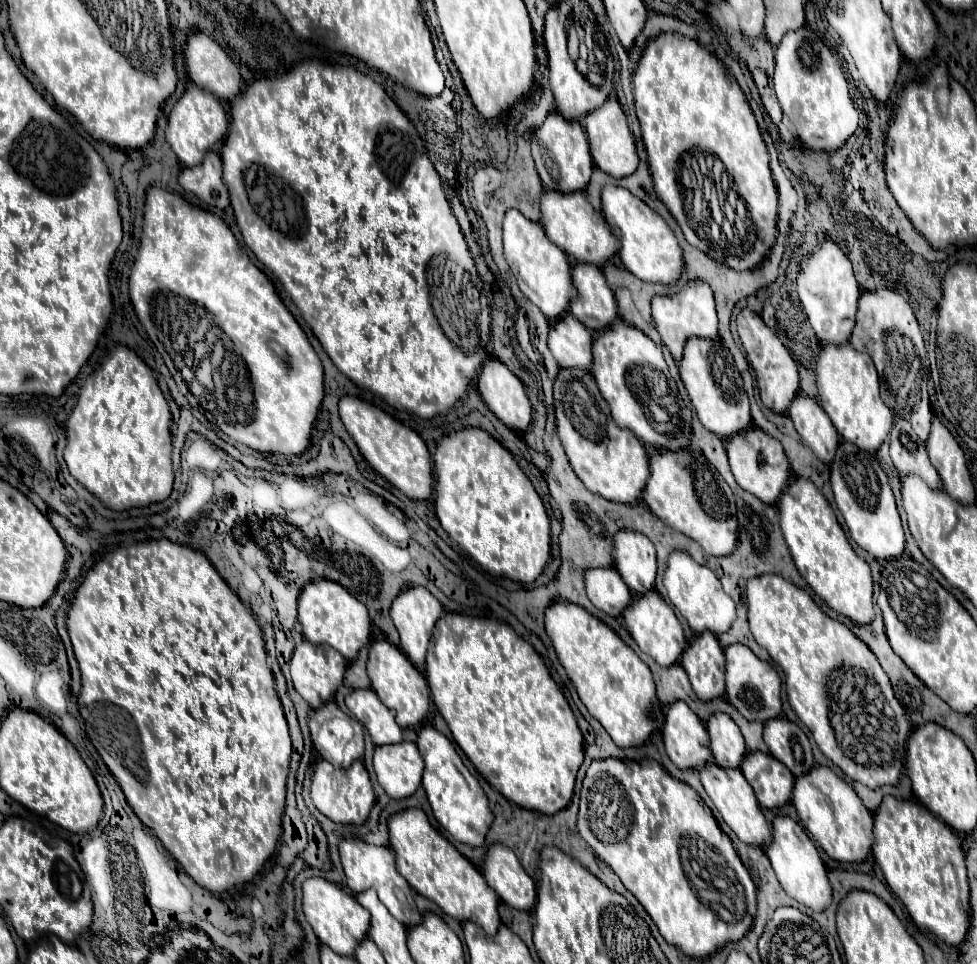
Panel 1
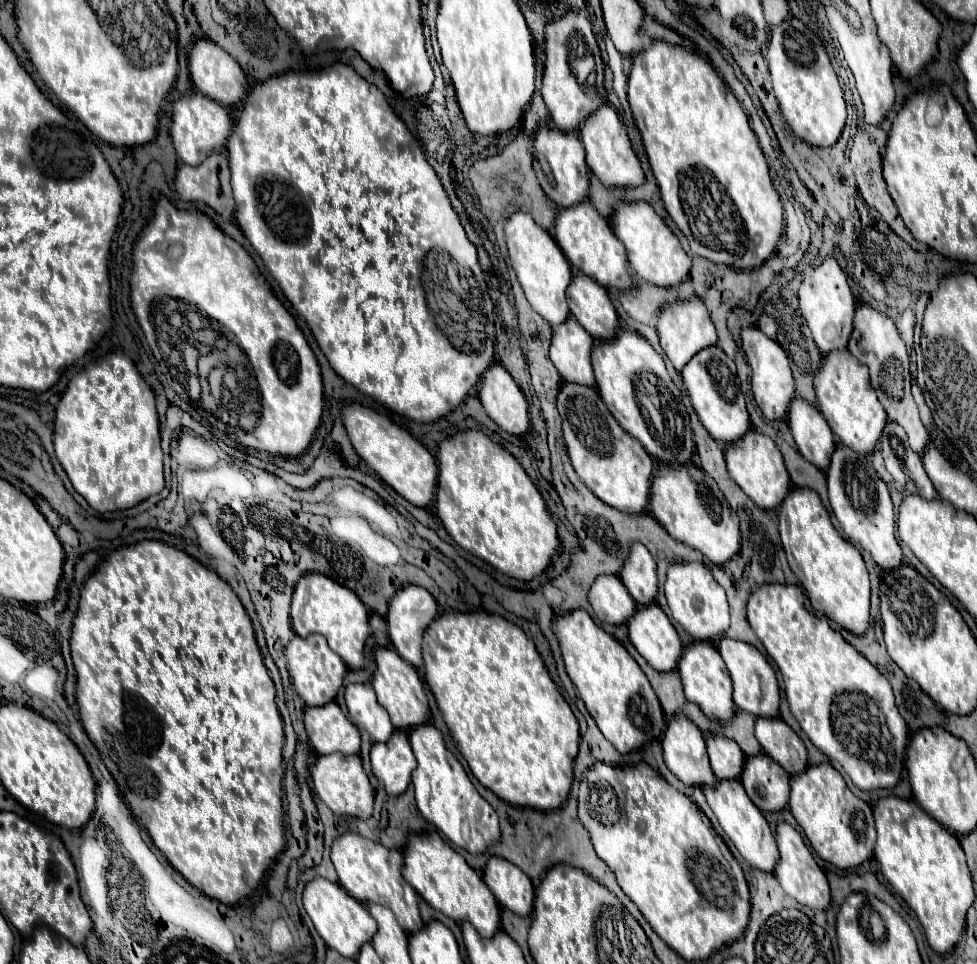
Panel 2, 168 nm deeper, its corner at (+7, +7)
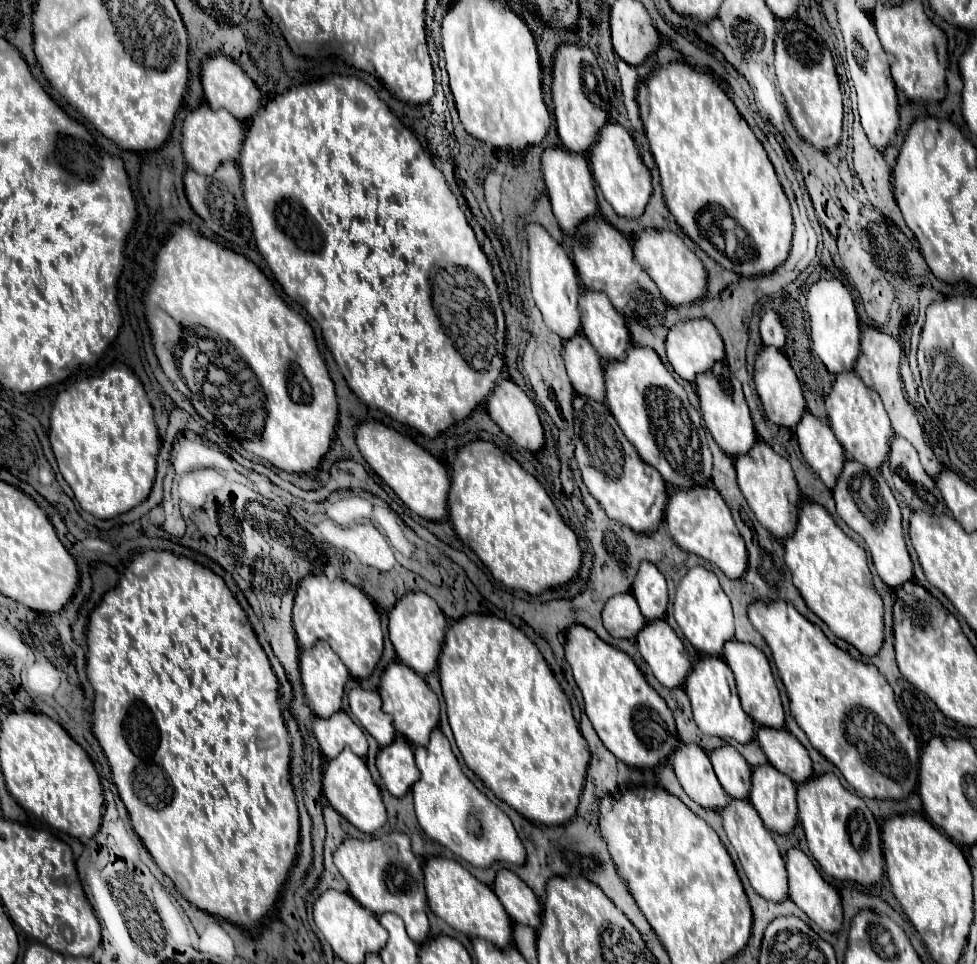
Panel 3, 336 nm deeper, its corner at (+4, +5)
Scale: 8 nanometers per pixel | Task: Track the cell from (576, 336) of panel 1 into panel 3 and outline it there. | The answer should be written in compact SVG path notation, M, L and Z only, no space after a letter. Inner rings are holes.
M578 334L572 340L564 342L564 362L574 390L582 396L604 402L606 386L602 360L584 334Z

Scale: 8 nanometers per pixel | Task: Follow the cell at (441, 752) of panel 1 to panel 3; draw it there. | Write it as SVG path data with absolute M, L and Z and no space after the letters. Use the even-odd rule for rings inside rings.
M434 728L426 748L414 748L420 780L412 786L418 824L428 838L446 846L456 856L476 868L490 868L494 862L510 862L522 866L526 850L518 838L510 818L490 802L460 770L460 764L446 736Z

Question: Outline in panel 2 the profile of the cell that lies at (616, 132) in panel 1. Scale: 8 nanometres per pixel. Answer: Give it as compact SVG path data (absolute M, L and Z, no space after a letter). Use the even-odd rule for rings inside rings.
M603 102L603 106L599 106L599 110L595 110L595 114L591 114L591 118L587 118L587 122L583 122L583 126L579 128L579 136L581 136L581 142L587 152L587 166L591 168L593 174L597 174L597 178L605 186L639 186L639 184L643 184L645 174L631 148L627 130L625 130L617 110L611 104Z

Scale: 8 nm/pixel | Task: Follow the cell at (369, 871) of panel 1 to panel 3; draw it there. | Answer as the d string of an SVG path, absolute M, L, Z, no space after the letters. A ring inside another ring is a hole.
M392 832L398 834L396 838L374 838L374 840L358 840L358 838L346 838L338 850L334 852L334 864L340 870L340 874L344 876L344 880L348 882L348 890L350 894L370 912L374 912L376 916L384 914L384 912L392 912L396 916L400 916L404 920L406 932L408 936L416 942L422 944L428 938L430 932L430 922L426 916L426 890L424 890L424 872L422 872L422 860L412 852L410 848L410 838L408 834L400 834L400 832Z

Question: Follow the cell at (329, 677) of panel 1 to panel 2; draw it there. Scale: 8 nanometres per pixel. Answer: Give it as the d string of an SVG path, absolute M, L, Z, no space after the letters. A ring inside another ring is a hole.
M311 634L307 638L295 636L289 642L289 646L285 648L285 658L287 658L287 670L291 674L293 688L305 700L307 706L323 706L335 698L337 690L343 684L343 676L347 672L347 666L329 648L329 644L323 636L319 636L319 634Z

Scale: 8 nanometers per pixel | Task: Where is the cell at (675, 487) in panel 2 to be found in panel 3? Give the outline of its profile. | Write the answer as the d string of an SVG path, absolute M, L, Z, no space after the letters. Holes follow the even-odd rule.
M692 488L676 490L666 504L666 524L674 542L712 564L716 564L728 578L742 578L748 566L748 552L744 540L732 520L730 508L722 500L716 488Z

